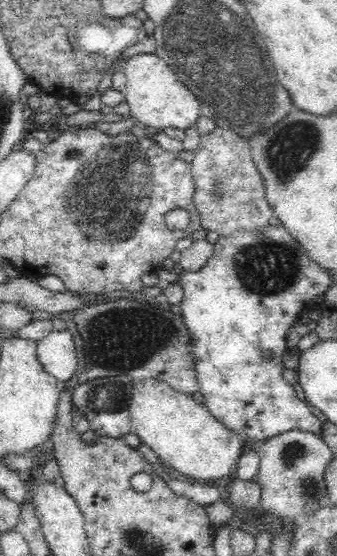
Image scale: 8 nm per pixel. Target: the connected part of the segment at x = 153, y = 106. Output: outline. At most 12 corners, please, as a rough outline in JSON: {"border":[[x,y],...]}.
{"border":[[157,54],[125,64],[130,115],[186,131],[198,98]]}

